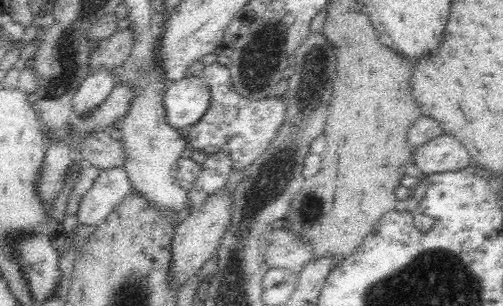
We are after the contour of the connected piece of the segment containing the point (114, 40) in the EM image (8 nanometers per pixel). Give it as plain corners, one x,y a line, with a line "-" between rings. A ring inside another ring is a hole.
126,26
112,36
99,41
90,54
90,72
100,65
112,69
124,64
128,56
132,54
136,42
137,34
133,26

